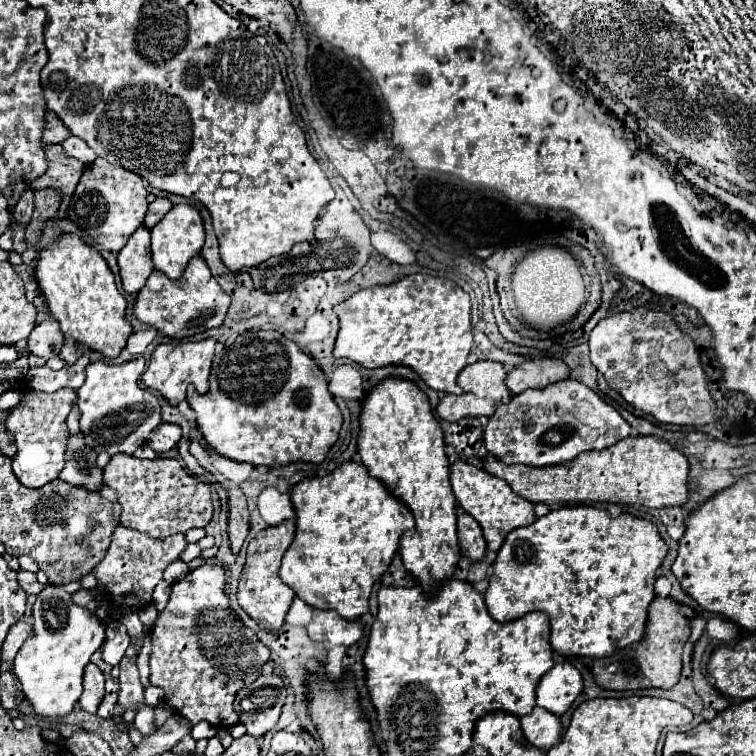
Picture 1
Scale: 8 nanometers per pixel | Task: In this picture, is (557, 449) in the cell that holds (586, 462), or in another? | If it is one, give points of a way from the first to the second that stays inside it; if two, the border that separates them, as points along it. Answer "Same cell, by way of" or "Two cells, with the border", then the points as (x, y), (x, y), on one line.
Two cells, with the border (505, 463), (525, 464), (536, 468), (558, 465), (571, 462), (581, 453), (606, 449), (613, 443), (622, 441), (625, 437), (629, 436)

